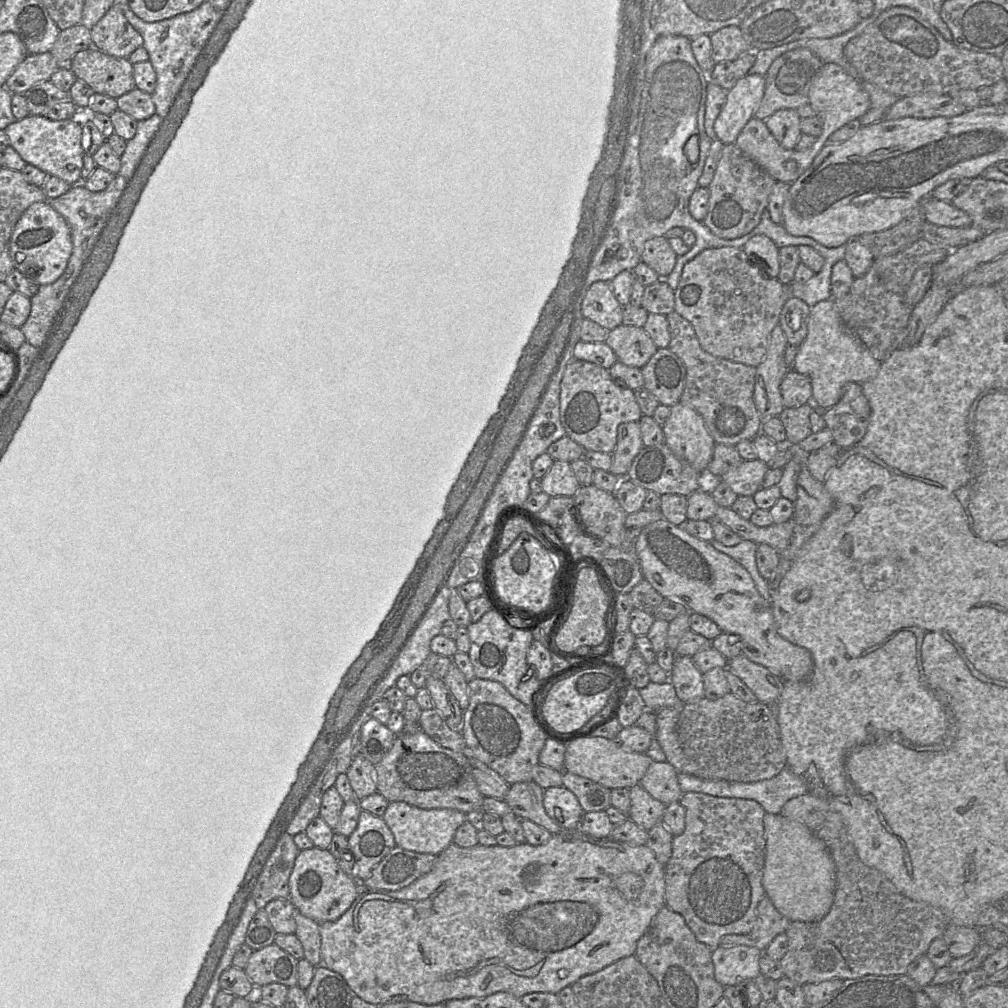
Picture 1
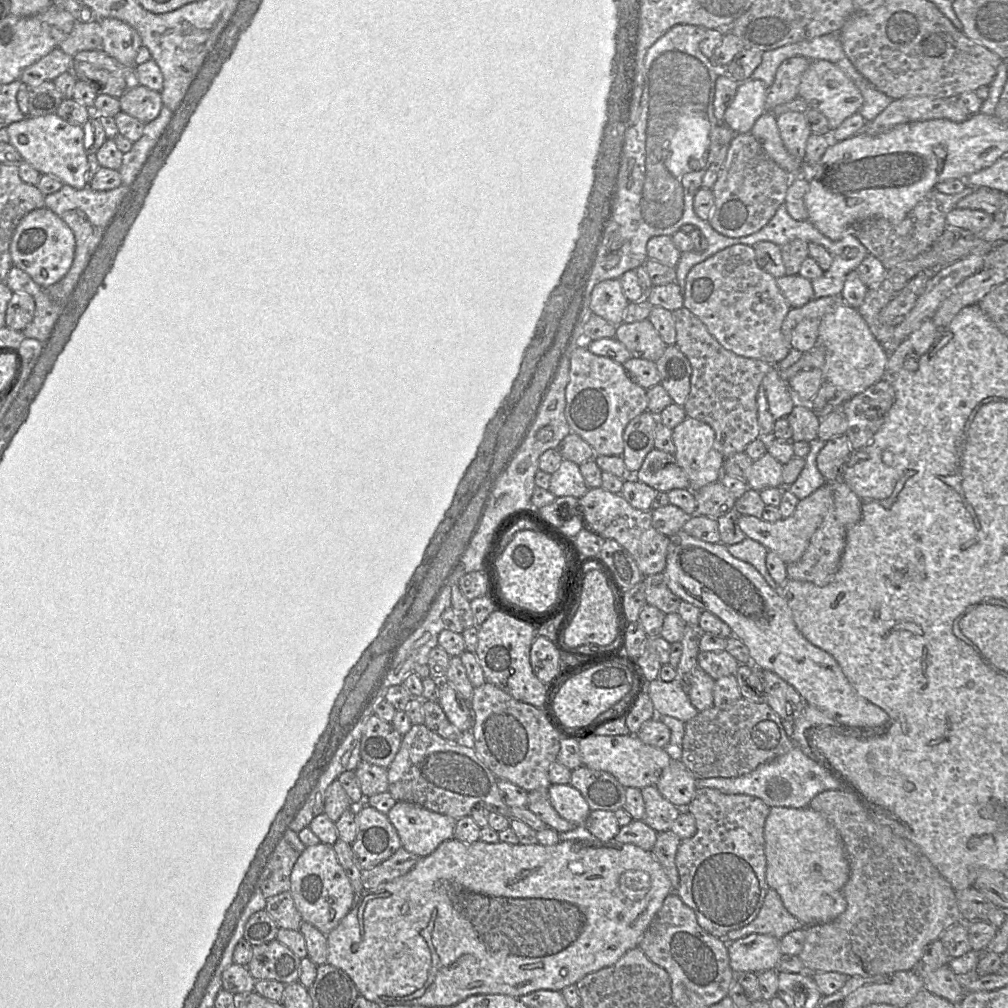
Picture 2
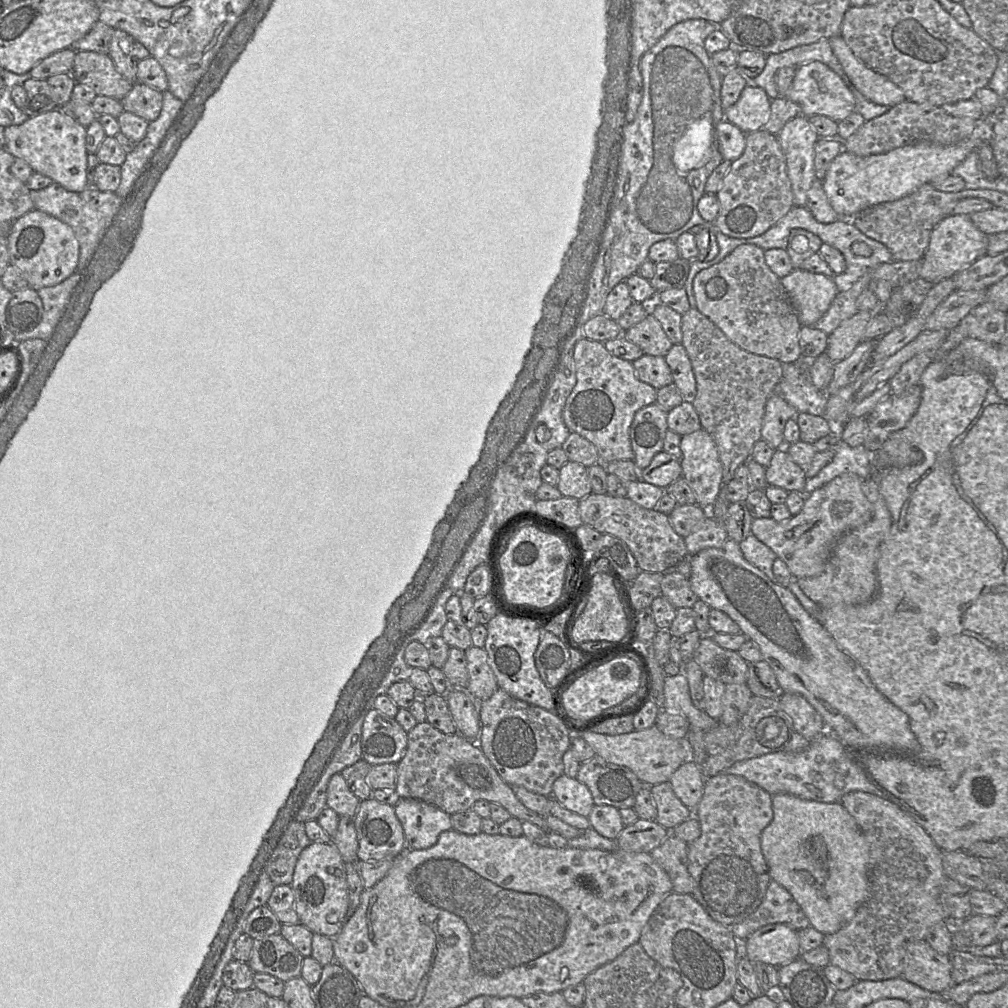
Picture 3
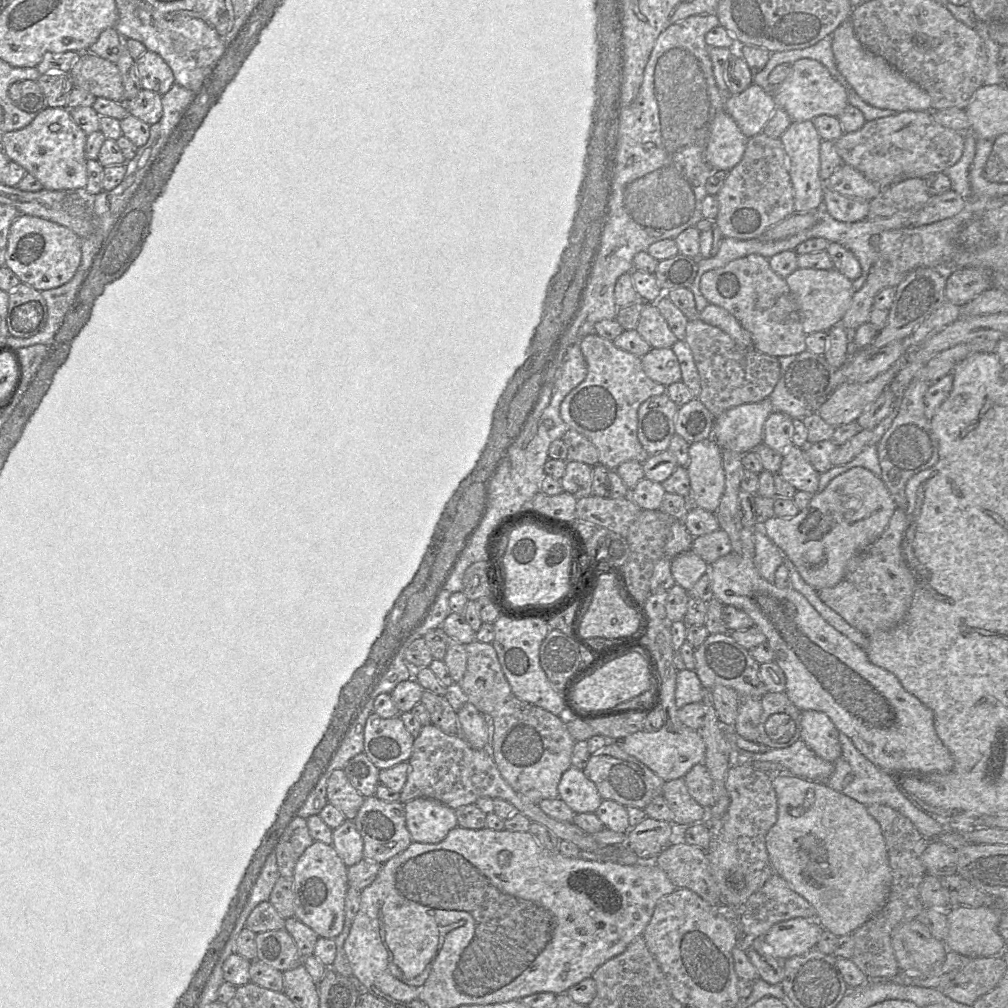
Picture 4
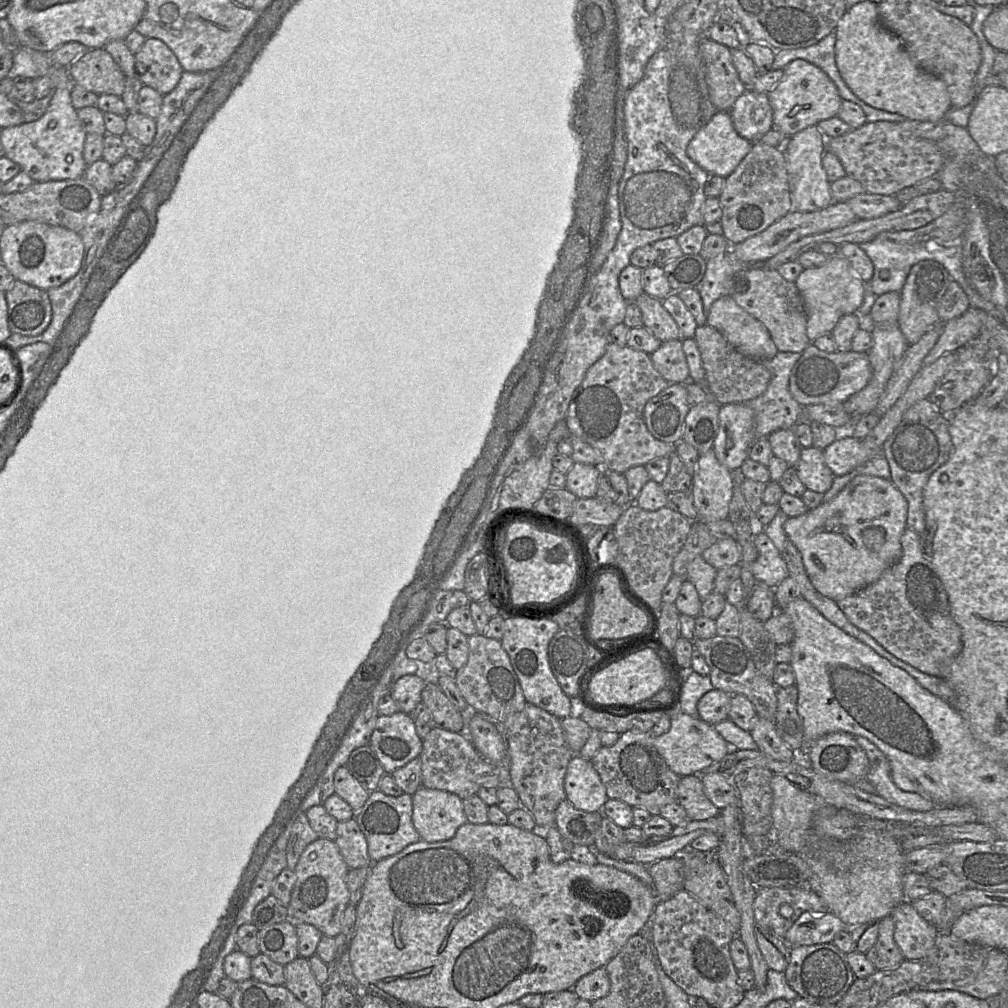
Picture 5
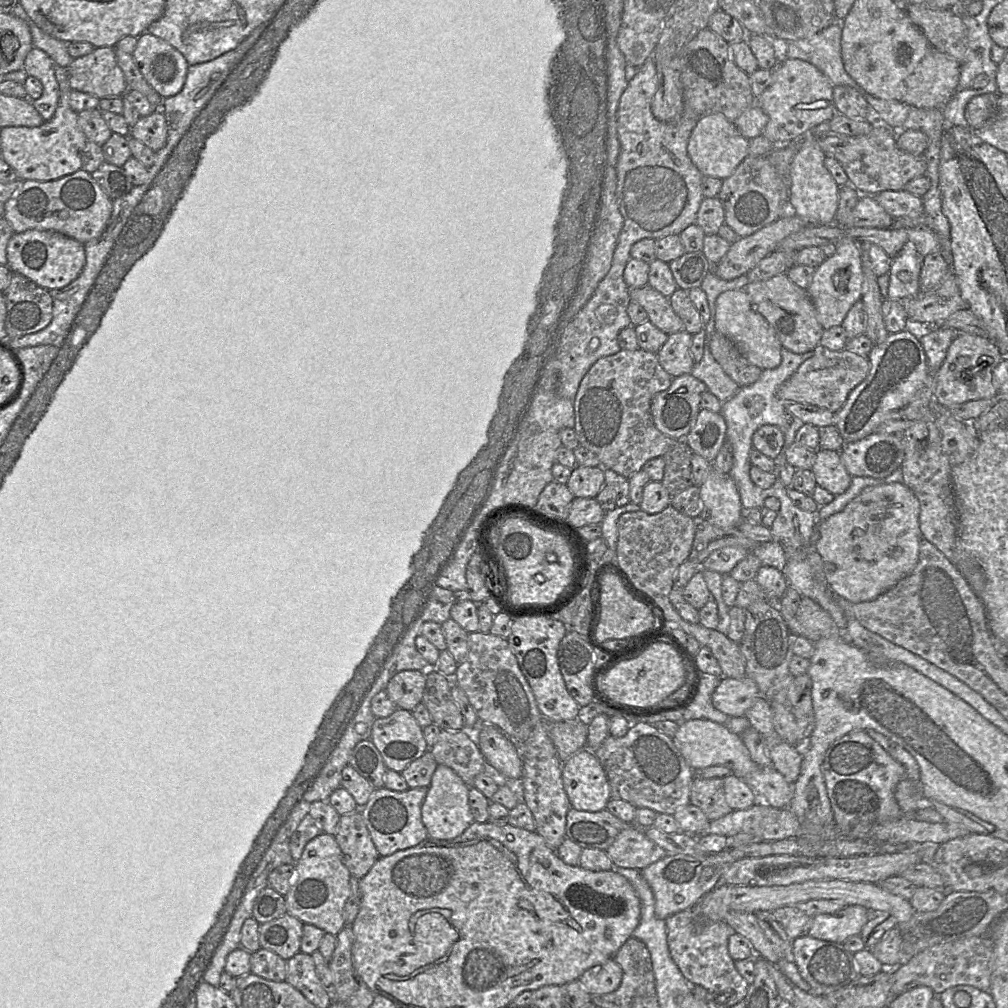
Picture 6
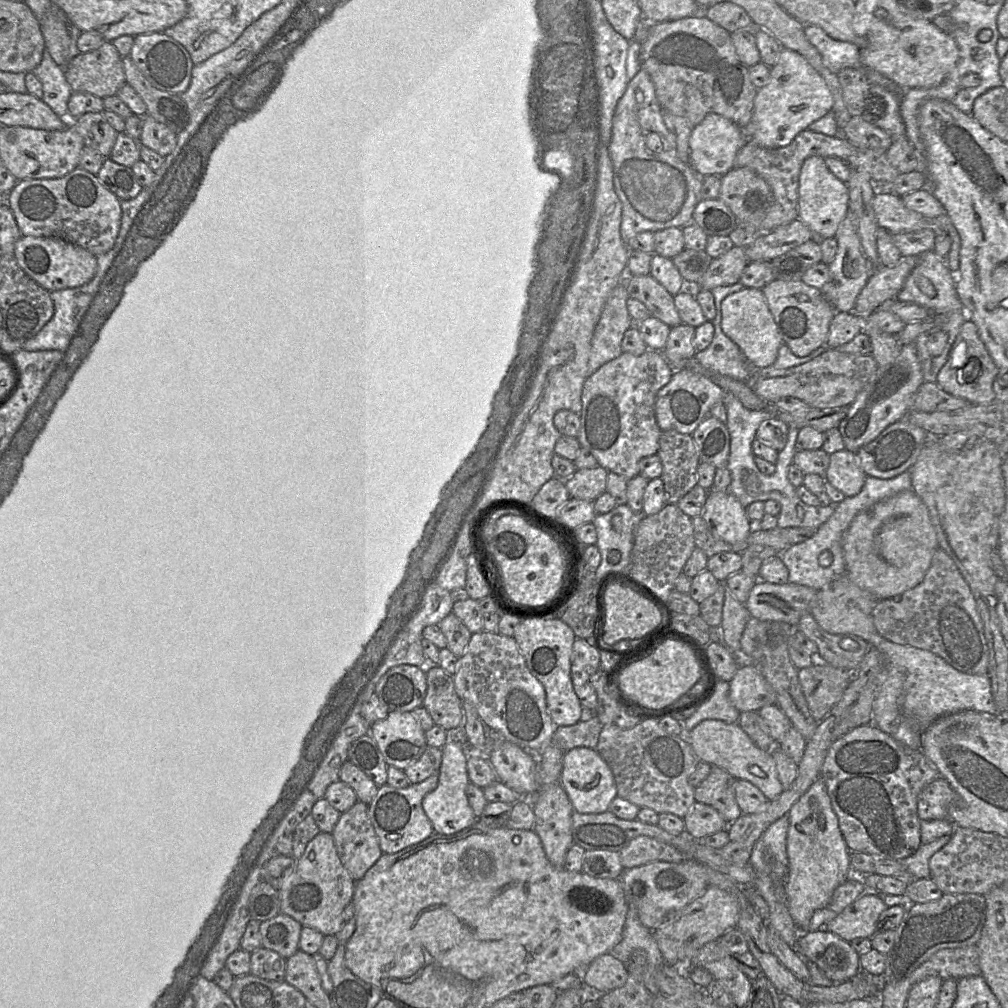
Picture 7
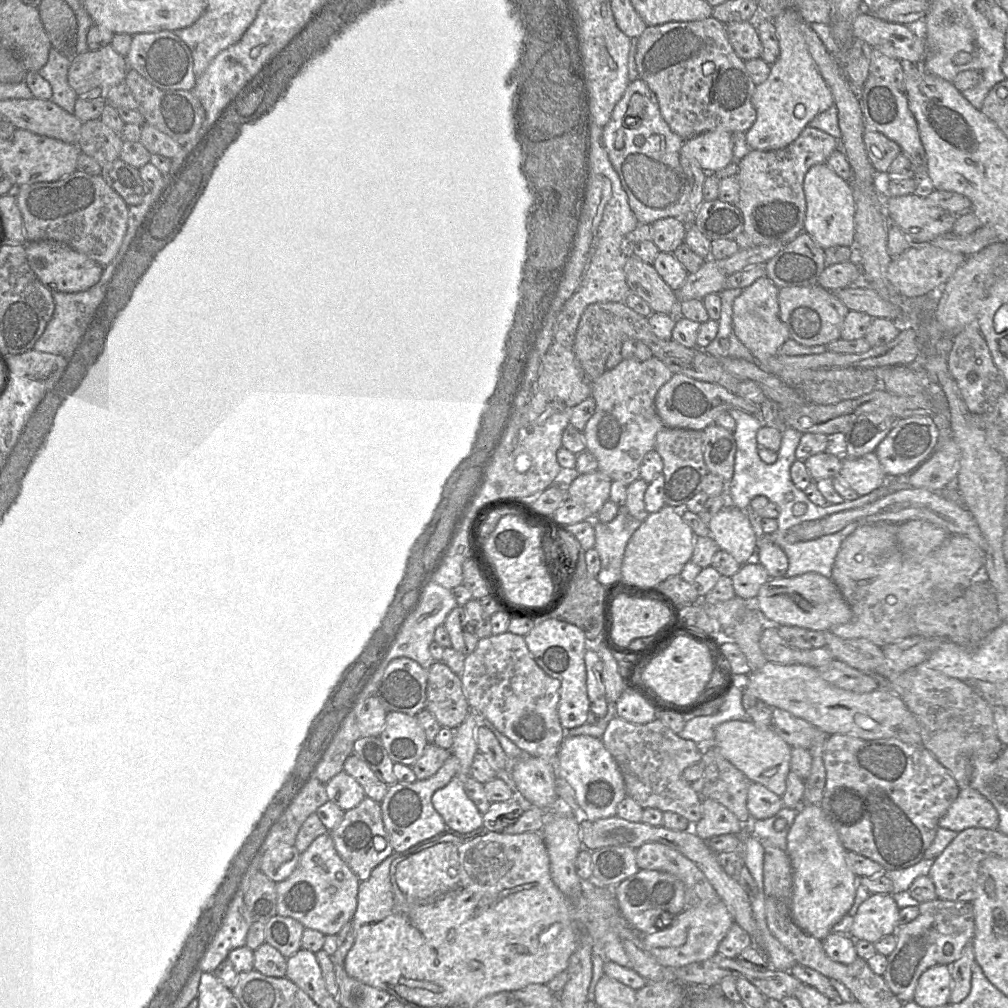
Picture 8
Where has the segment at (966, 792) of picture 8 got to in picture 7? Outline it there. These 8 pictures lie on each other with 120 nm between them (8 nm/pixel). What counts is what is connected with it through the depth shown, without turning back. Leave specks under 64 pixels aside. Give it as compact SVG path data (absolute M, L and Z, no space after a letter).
M938 778L928 784L919 794L917 814L920 820L948 819L948 807L956 795L943 778Z

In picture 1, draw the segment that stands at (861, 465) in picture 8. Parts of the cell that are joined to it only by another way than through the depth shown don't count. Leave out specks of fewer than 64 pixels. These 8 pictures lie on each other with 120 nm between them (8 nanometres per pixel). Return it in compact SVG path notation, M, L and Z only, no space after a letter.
M759 459L741 461L717 480L726 483L738 496L753 496L761 489L768 470L768 464Z

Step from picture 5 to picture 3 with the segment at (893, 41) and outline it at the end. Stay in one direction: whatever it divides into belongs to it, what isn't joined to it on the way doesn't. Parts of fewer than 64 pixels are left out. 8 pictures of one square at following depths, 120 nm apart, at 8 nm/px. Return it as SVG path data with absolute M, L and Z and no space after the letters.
M841 35L830 38L830 45L851 84L868 100L888 107L906 100L902 89L861 62Z

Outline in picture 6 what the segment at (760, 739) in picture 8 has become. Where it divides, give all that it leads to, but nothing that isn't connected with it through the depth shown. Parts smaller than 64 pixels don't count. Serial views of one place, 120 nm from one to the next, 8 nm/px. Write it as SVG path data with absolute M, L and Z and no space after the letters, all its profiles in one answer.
M707 719L682 720L672 737L673 743L686 763L694 770L710 766L727 766L733 775L747 783L757 794L759 802L783 809L788 808L793 797L793 785L789 784L772 766L763 768L755 763L741 737L730 732L724 725Z

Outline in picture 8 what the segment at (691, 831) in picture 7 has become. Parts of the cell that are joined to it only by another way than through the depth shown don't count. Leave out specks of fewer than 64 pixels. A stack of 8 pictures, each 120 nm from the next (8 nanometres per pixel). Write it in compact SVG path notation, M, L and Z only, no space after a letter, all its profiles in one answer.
M703 799L702 817L692 825L692 831L703 840L723 834L738 834L744 824L725 806L713 799Z

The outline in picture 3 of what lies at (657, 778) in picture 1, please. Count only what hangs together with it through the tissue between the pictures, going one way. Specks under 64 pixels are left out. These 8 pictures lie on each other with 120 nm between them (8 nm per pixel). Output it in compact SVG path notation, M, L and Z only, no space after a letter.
M688 758L671 775L669 782L680 801L694 810L702 798L705 780L699 765Z

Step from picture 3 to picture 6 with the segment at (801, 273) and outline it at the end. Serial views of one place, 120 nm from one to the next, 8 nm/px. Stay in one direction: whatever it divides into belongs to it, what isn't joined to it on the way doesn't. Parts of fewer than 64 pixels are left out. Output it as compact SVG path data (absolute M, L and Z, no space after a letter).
M850 238L838 242L834 254L827 257L815 269L812 282L806 289L815 305L817 319L824 330L841 325L852 306L862 299L864 271L859 243L861 242Z

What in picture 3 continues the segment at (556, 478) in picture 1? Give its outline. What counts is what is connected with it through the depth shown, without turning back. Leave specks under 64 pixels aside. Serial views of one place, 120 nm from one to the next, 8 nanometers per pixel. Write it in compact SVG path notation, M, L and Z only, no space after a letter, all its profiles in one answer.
M567 461L559 469L559 480L556 487L562 496L583 499L592 493L587 468L577 462Z

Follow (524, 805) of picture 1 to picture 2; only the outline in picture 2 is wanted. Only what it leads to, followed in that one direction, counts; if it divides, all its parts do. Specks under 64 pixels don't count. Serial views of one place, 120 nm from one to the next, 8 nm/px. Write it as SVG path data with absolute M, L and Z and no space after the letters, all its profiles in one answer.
M548 788L529 791L526 807L544 821L548 827L559 833L572 830L578 826L558 814L550 802Z

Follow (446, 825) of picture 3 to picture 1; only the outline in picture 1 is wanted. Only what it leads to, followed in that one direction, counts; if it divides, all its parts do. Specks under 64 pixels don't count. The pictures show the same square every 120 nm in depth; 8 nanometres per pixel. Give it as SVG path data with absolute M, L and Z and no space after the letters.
M393 801L383 815L391 829L396 845L406 850L439 855L452 842L457 829L467 821L467 814L454 809L421 809L406 802Z

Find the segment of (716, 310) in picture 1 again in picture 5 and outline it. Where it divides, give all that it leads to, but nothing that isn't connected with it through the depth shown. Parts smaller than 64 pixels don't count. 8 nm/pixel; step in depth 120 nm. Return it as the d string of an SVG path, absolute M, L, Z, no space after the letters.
M754 268L737 272L729 280L728 295L731 296L742 309L764 324L779 352L802 353L811 343L807 336L807 313L803 298L795 283L784 279L777 270Z

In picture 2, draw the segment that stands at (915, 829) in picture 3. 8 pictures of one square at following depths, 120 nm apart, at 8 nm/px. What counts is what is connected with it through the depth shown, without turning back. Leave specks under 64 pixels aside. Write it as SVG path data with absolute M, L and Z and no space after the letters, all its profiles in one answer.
M826 790L816 795L808 807L826 817L837 829L849 862L850 875L842 888L846 910L829 923L805 926L805 942L798 957L812 973L839 972L848 977L871 977L914 970L925 947L961 921L951 884L915 844L877 822L854 790Z

